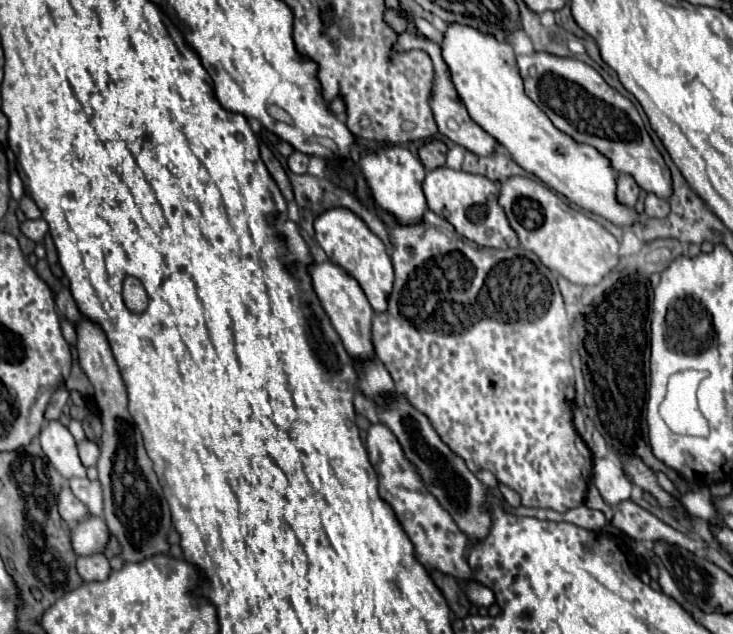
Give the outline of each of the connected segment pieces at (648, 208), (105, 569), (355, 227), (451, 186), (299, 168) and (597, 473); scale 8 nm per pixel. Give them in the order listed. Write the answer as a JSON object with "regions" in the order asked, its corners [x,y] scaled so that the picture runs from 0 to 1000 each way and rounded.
{"regions":[[[[883,306],[880,312],[880,338],[885,344],[907,344],[913,338],[913,319],[896,315],[894,306]]],[[[132,871],[124,877],[108,877],[105,902],[116,918],[130,918],[130,915],[143,915],[151,902],[151,893],[149,883],[138,871]]],[[[452,328],[449,334],[441,334],[430,347],[430,379],[443,394],[452,413],[471,423],[495,454],[506,486],[512,492],[525,492],[528,486],[528,467],[536,451],[536,420],[525,397],[523,382],[498,356],[498,350],[482,334],[471,328]]],[[[610,262],[593,265],[583,271],[577,284],[577,303],[583,312],[583,325],[613,353],[618,353],[621,366],[632,375],[648,382],[659,391],[705,391],[708,379],[700,360],[694,356],[686,328],[678,322],[678,290],[664,284],[662,278],[640,274],[632,268],[615,268]]],[[[405,237],[392,249],[392,262],[400,274],[416,274],[419,271],[419,256],[422,256],[422,246],[413,243],[413,240],[405,240]]],[[[839,719],[809,722],[806,757],[831,798],[842,798],[861,782],[861,760],[850,748],[850,735]]]]}

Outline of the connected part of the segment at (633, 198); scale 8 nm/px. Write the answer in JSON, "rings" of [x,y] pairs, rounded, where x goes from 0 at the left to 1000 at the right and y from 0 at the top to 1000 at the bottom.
{"rings":[[[847,274],[844,284],[842,284],[842,319],[855,325],[855,328],[864,328],[866,319],[869,319],[869,309],[872,309],[872,293],[869,287],[855,278],[855,274]]]}

